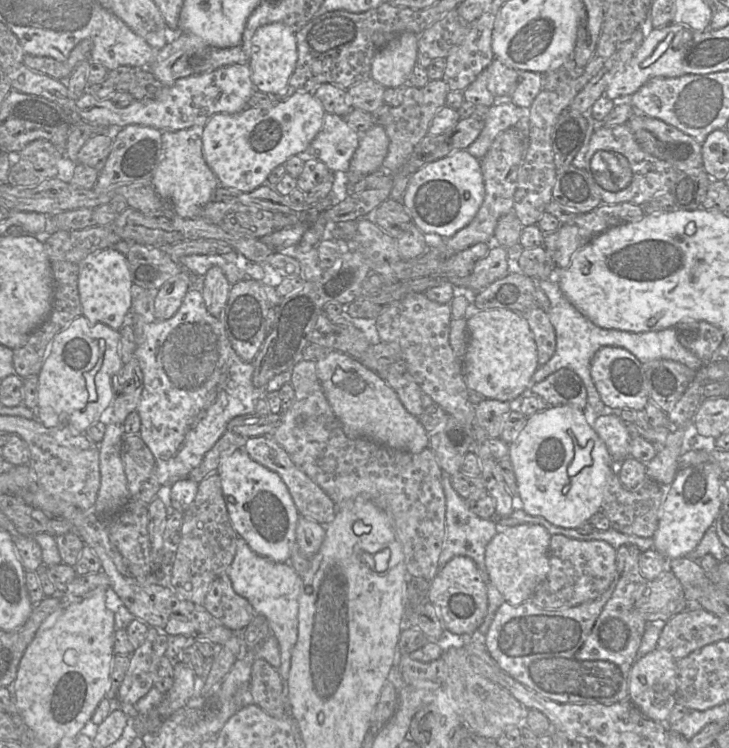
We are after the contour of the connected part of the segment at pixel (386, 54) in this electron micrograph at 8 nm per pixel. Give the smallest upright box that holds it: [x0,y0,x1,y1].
[370,32,418,86]

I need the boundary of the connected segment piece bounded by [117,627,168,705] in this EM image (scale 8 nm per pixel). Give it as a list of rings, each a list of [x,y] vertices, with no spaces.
[[[149,627],[144,643],[130,655],[130,664],[118,689],[121,703],[135,705],[154,687],[159,662],[168,645],[168,637],[158,629]]]

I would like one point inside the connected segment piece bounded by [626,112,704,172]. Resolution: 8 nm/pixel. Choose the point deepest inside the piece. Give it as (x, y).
(664, 141)

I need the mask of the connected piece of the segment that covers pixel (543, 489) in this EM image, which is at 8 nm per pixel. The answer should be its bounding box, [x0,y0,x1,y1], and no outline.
[509,407,613,529]

